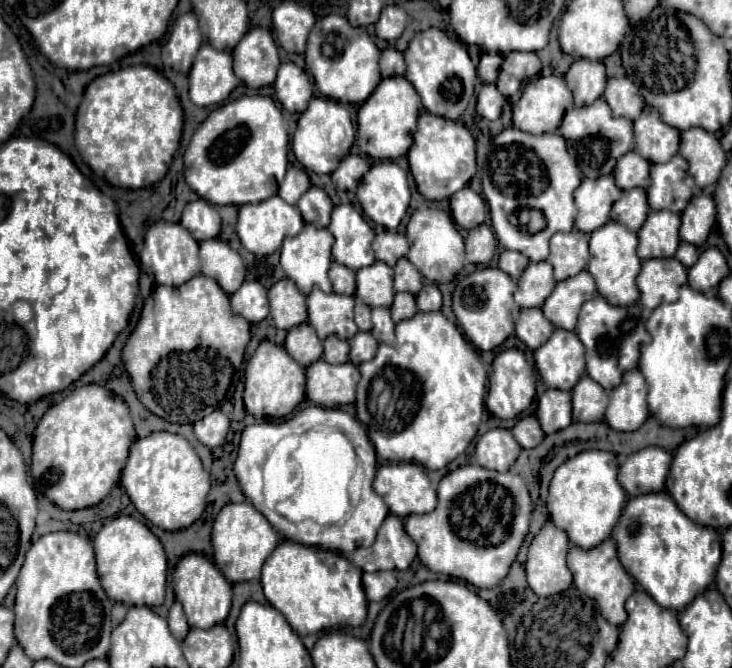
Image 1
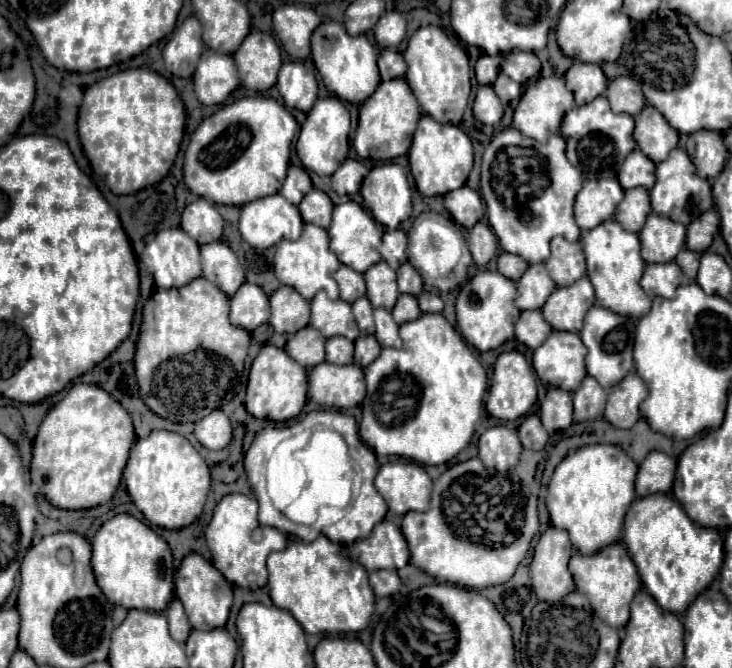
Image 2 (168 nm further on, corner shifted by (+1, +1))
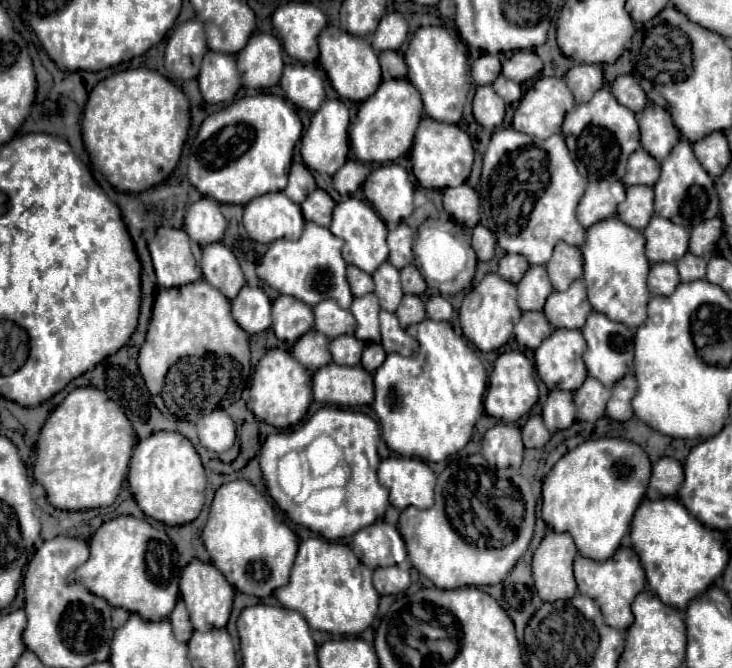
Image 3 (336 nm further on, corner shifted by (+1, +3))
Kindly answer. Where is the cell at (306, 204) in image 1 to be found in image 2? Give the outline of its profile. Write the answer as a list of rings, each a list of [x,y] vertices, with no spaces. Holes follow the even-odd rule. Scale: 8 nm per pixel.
[[[312,189],[312,193],[308,193],[304,197],[304,201],[298,205],[302,219],[306,223],[314,223],[318,227],[328,229],[330,227],[330,219],[332,219],[332,201],[330,197],[320,191],[320,189]]]

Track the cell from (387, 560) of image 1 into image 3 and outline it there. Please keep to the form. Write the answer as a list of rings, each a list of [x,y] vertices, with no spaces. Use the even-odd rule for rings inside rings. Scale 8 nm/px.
[[[378,521],[360,529],[352,537],[351,548],[370,569],[398,565],[407,557],[405,543],[397,527],[386,521]]]

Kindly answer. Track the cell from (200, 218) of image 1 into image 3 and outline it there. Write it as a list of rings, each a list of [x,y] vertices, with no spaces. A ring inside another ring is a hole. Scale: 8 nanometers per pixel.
[[[202,197],[200,201],[188,207],[184,217],[184,231],[198,245],[220,241],[224,229],[226,229],[226,219],[220,213],[220,205],[214,199]]]

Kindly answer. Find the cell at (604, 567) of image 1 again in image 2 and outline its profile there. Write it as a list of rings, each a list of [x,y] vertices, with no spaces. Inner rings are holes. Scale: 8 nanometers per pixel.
[[[614,543],[610,547],[604,547],[600,553],[588,557],[574,553],[570,561],[572,577],[576,583],[576,589],[588,597],[592,611],[610,627],[622,629],[630,619],[630,601],[636,595],[640,587],[640,575],[636,571],[634,561],[630,559],[626,547],[622,543]]]

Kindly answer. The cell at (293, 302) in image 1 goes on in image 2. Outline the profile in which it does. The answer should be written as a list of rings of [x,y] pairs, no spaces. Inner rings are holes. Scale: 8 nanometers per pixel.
[[[286,285],[274,291],[274,295],[270,297],[270,307],[270,325],[278,333],[292,335],[310,323],[310,303],[300,297],[296,289],[288,289]]]

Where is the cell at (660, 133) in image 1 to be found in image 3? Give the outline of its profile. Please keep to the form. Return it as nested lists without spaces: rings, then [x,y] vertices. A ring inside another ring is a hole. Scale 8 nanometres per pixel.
[[[648,103],[648,107],[638,117],[640,143],[658,161],[668,157],[672,147],[680,141],[678,129],[672,125],[668,111]]]

